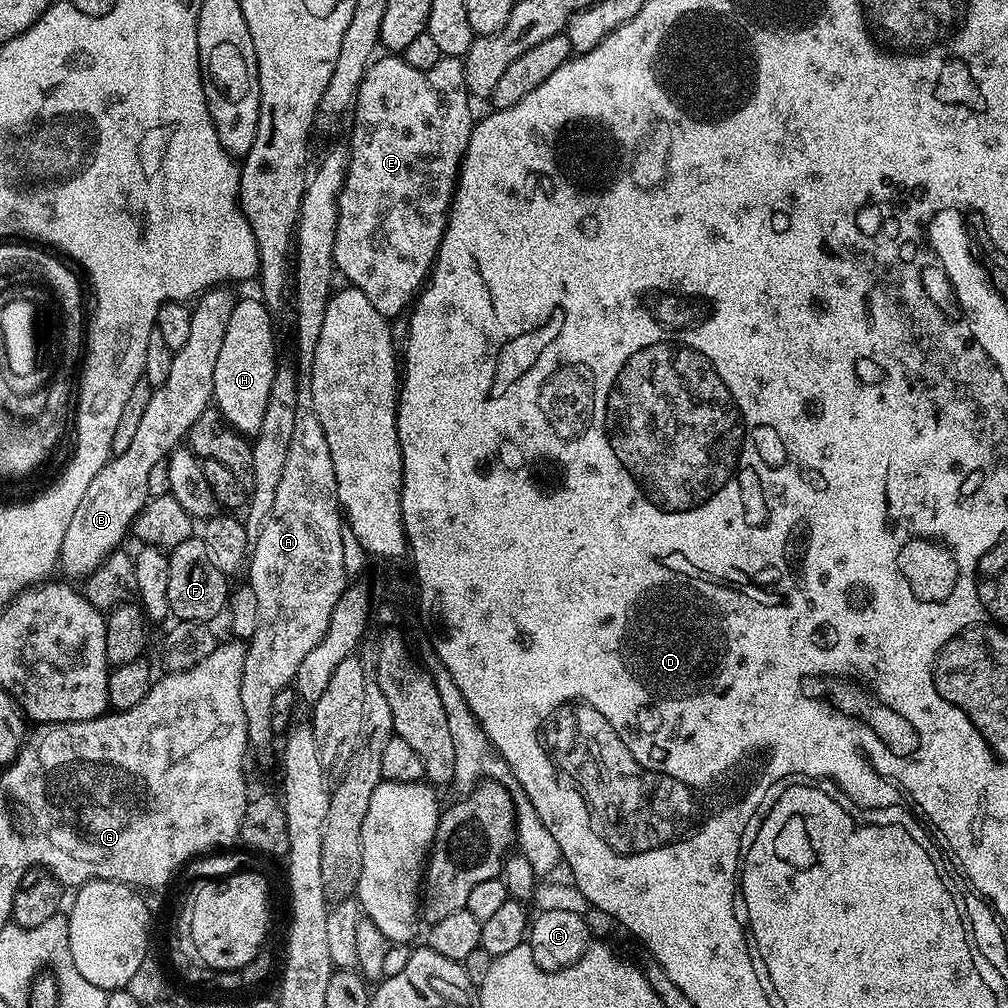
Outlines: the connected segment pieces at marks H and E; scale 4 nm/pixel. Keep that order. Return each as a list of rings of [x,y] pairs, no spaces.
[[[237,299],[234,310],[230,310],[230,322],[226,322],[226,335],[222,337],[222,350],[218,350],[218,362],[214,362],[214,390],[212,399],[215,411],[224,418],[236,432],[245,438],[255,437],[262,426],[262,417],[266,414],[266,398],[270,398],[270,382],[278,367],[276,361],[276,332],[272,329],[272,316],[263,299]]]
[[[384,54],[373,59],[368,65],[366,74],[360,83],[360,89],[356,91],[354,111],[352,116],[352,142],[348,149],[349,164],[345,174],[345,182],[337,198],[337,228],[334,234],[333,262],[339,275],[345,276],[347,283],[353,288],[362,290],[366,299],[378,310],[378,314],[389,318],[395,318],[400,311],[407,309],[413,298],[421,291],[422,285],[427,281],[432,264],[436,260],[436,252],[440,249],[440,243],[444,237],[444,227],[448,224],[448,209],[452,206],[452,193],[456,190],[456,182],[460,174],[460,165],[464,162],[464,155],[470,142],[470,134],[474,127],[474,115],[472,116],[472,104],[464,77],[464,61],[458,56],[441,56],[430,70],[414,70],[399,55]]]

